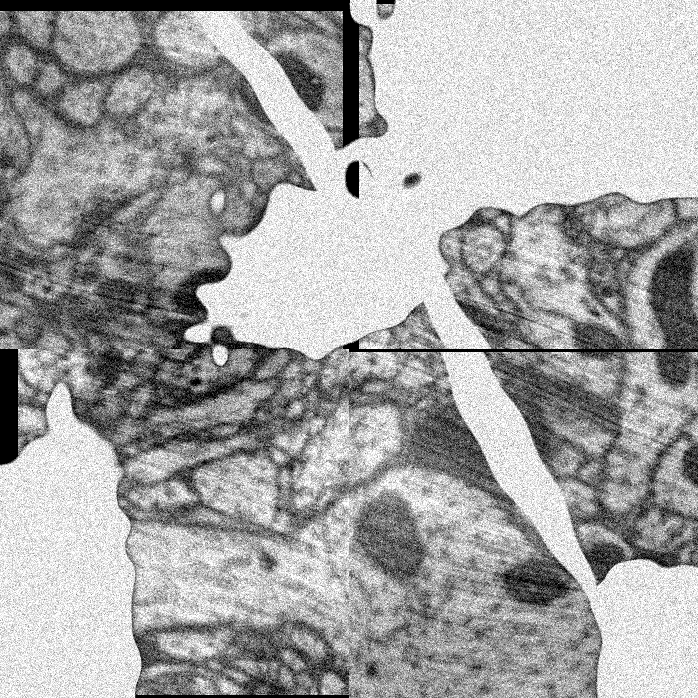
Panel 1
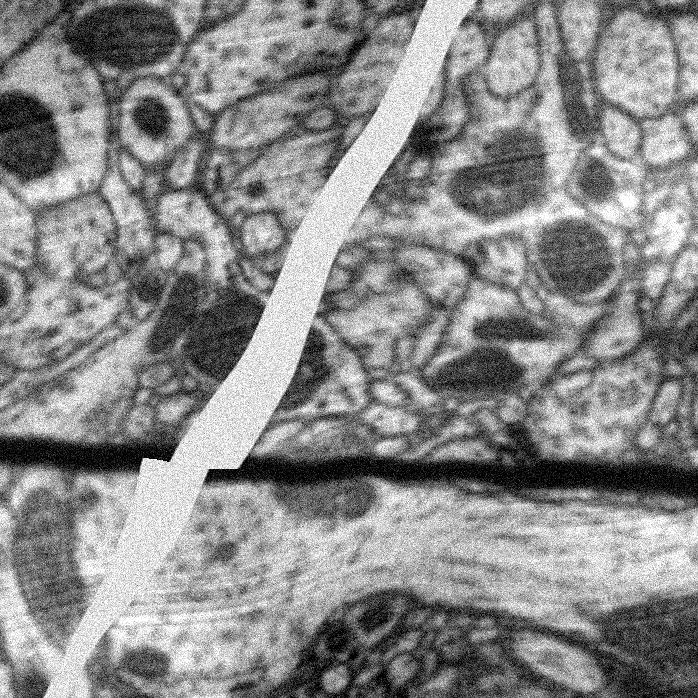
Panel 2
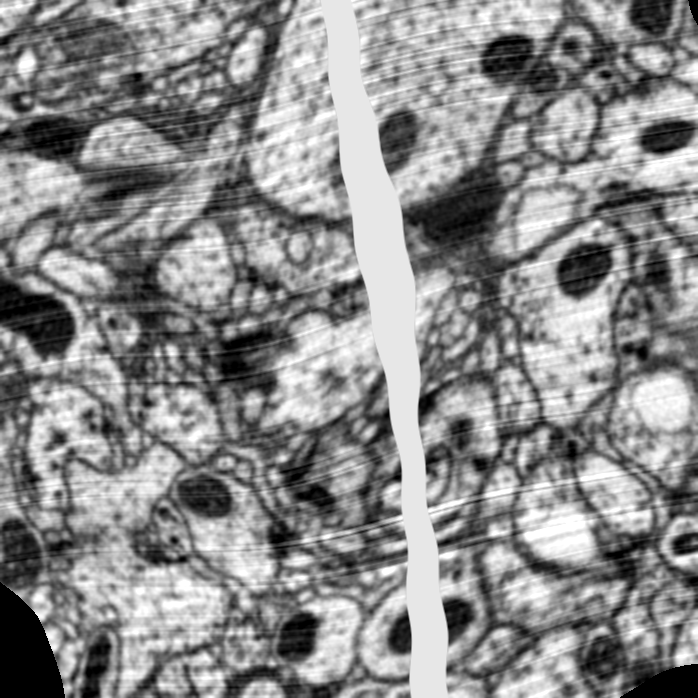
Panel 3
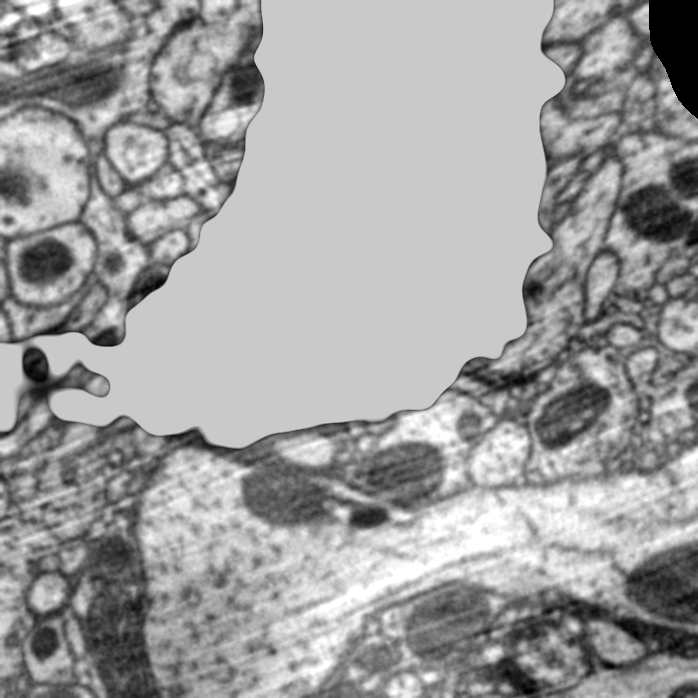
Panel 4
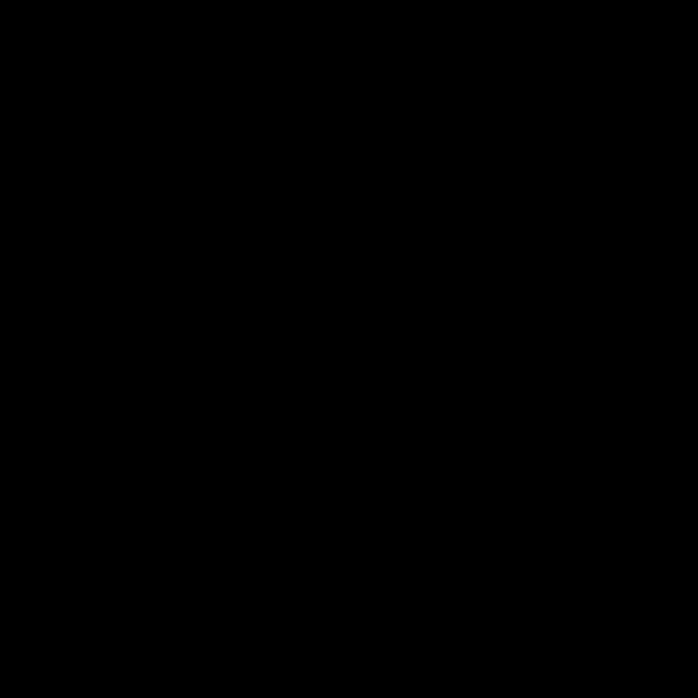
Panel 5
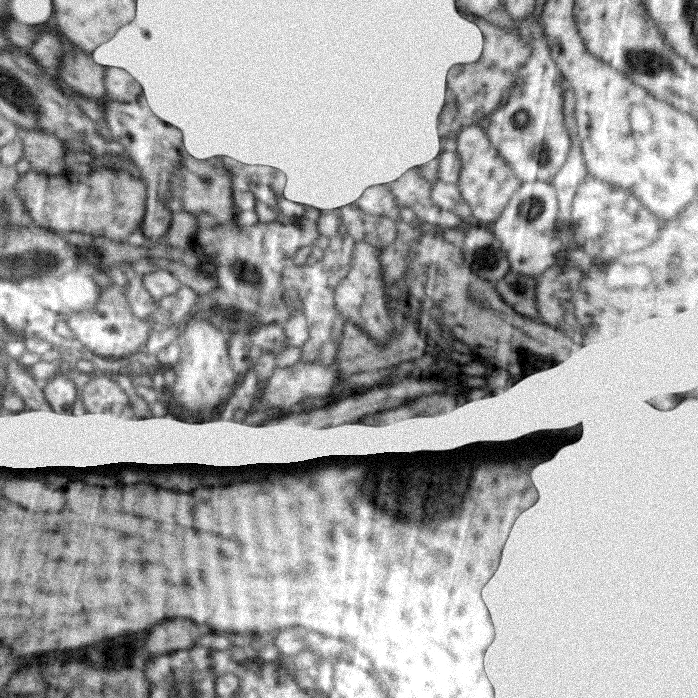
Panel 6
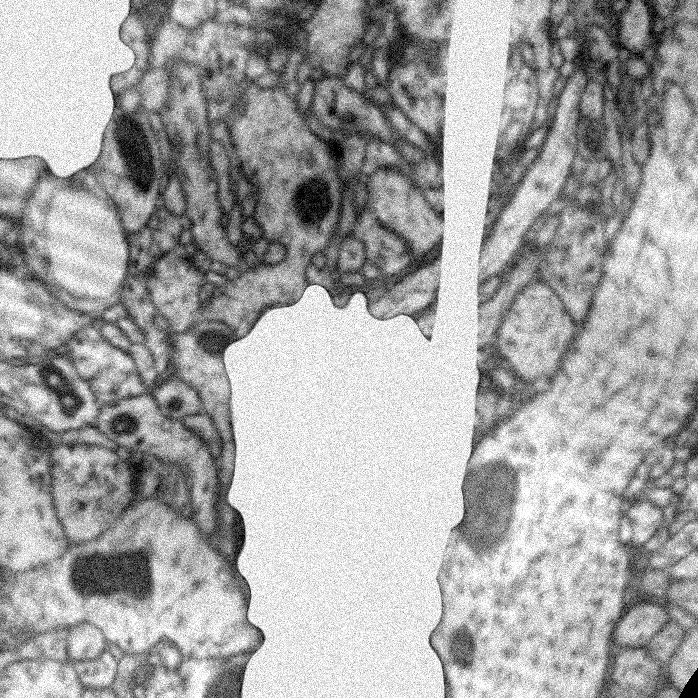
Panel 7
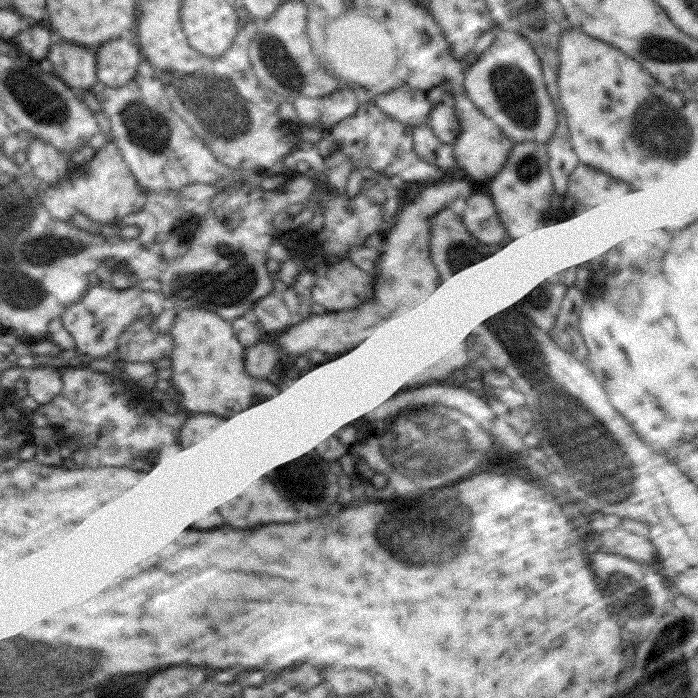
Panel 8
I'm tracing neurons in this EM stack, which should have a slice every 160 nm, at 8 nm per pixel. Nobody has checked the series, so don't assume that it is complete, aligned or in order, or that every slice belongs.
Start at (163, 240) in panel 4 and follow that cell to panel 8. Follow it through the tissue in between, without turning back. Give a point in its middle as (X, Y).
(481, 218)

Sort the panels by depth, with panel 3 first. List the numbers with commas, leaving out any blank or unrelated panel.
3, 1, 7, 6, 8, 2, 4

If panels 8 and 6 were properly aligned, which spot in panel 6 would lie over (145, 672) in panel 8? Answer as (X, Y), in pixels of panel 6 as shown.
(137, 634)

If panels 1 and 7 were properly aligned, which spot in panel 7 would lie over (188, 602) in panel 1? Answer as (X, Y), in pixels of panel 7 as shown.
(672, 342)

